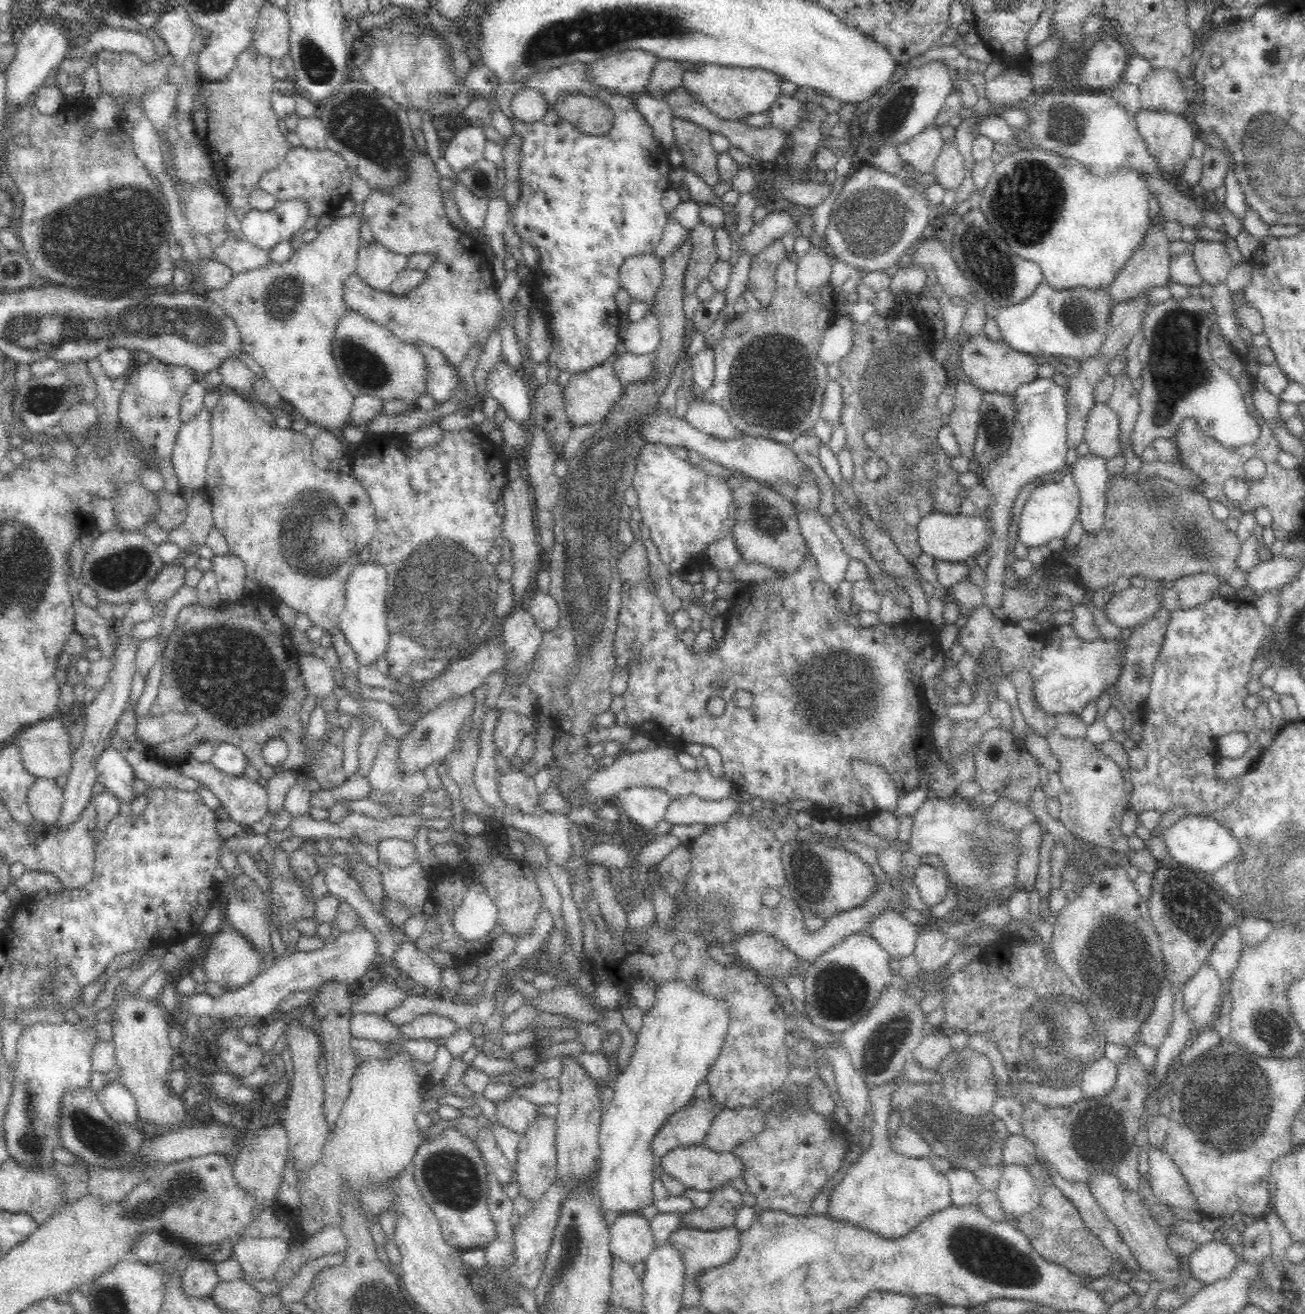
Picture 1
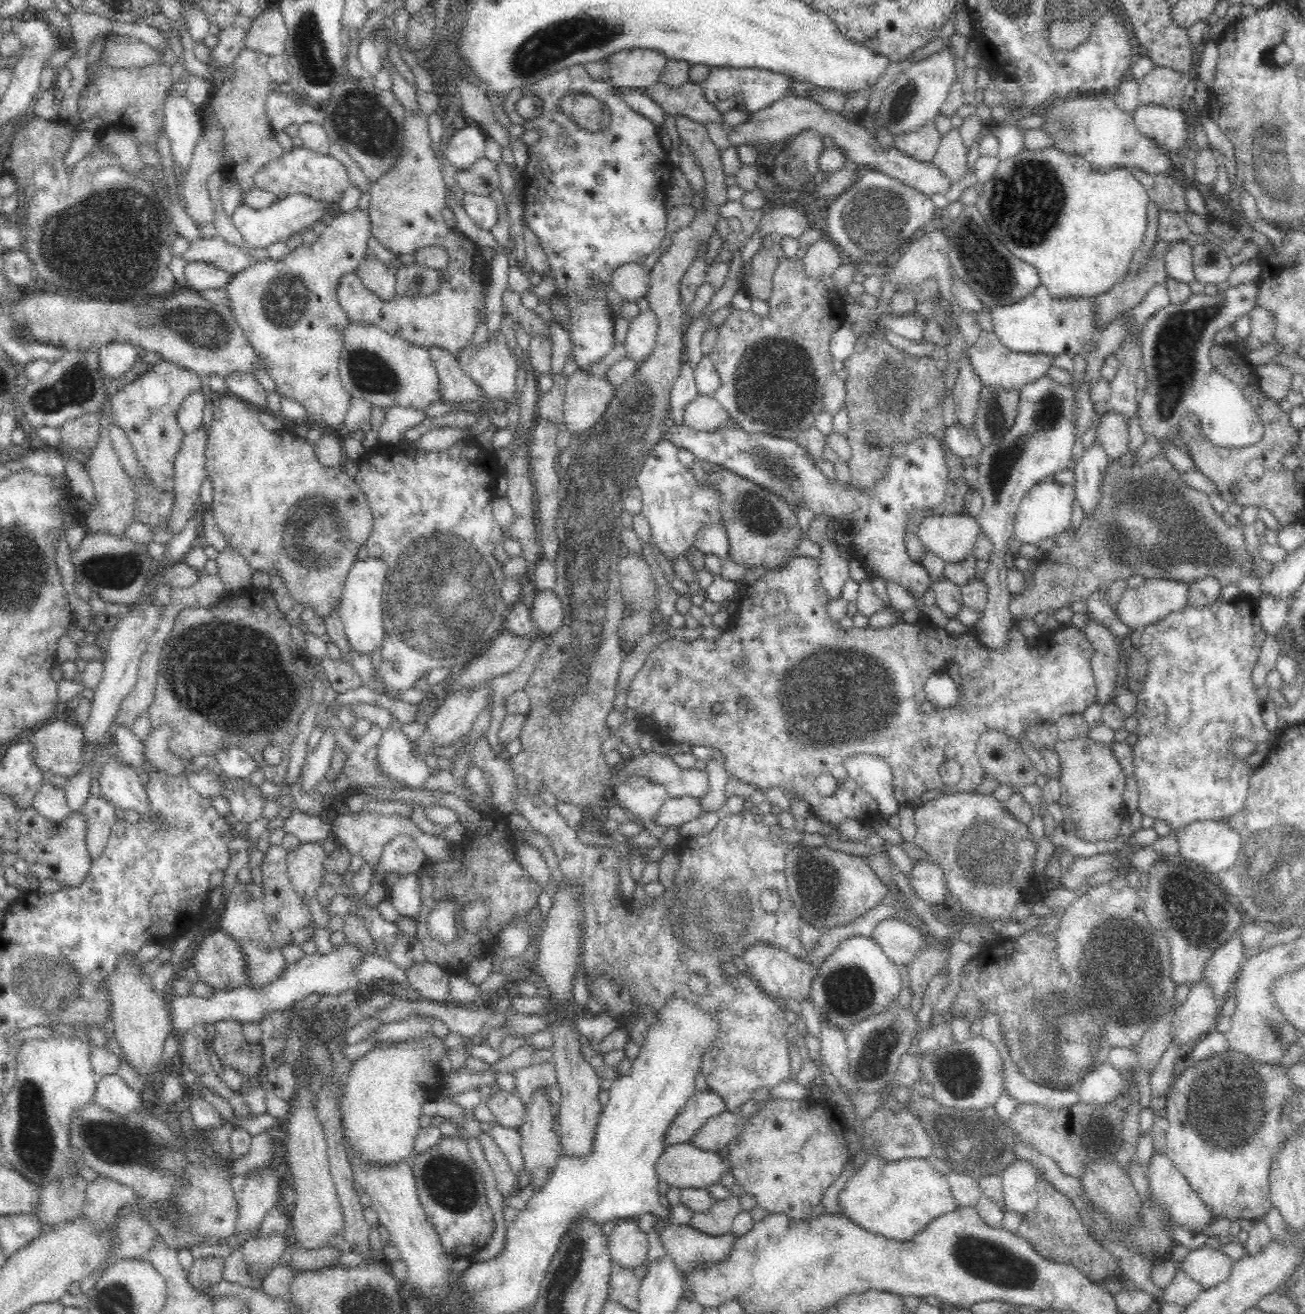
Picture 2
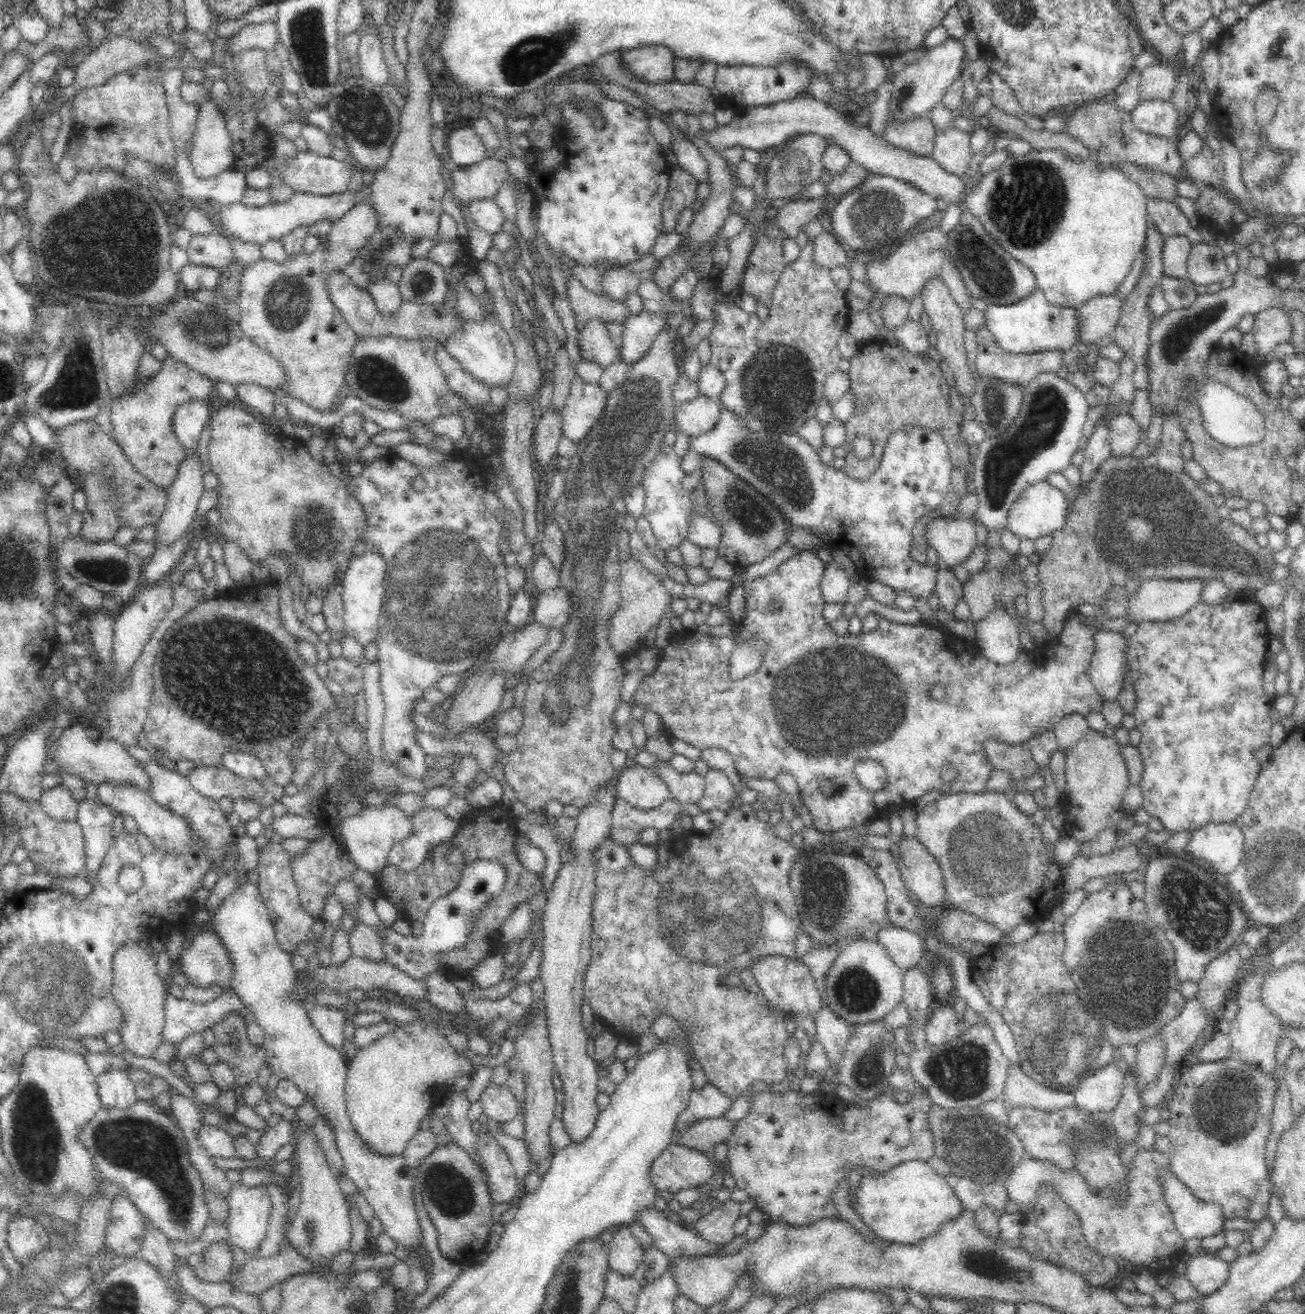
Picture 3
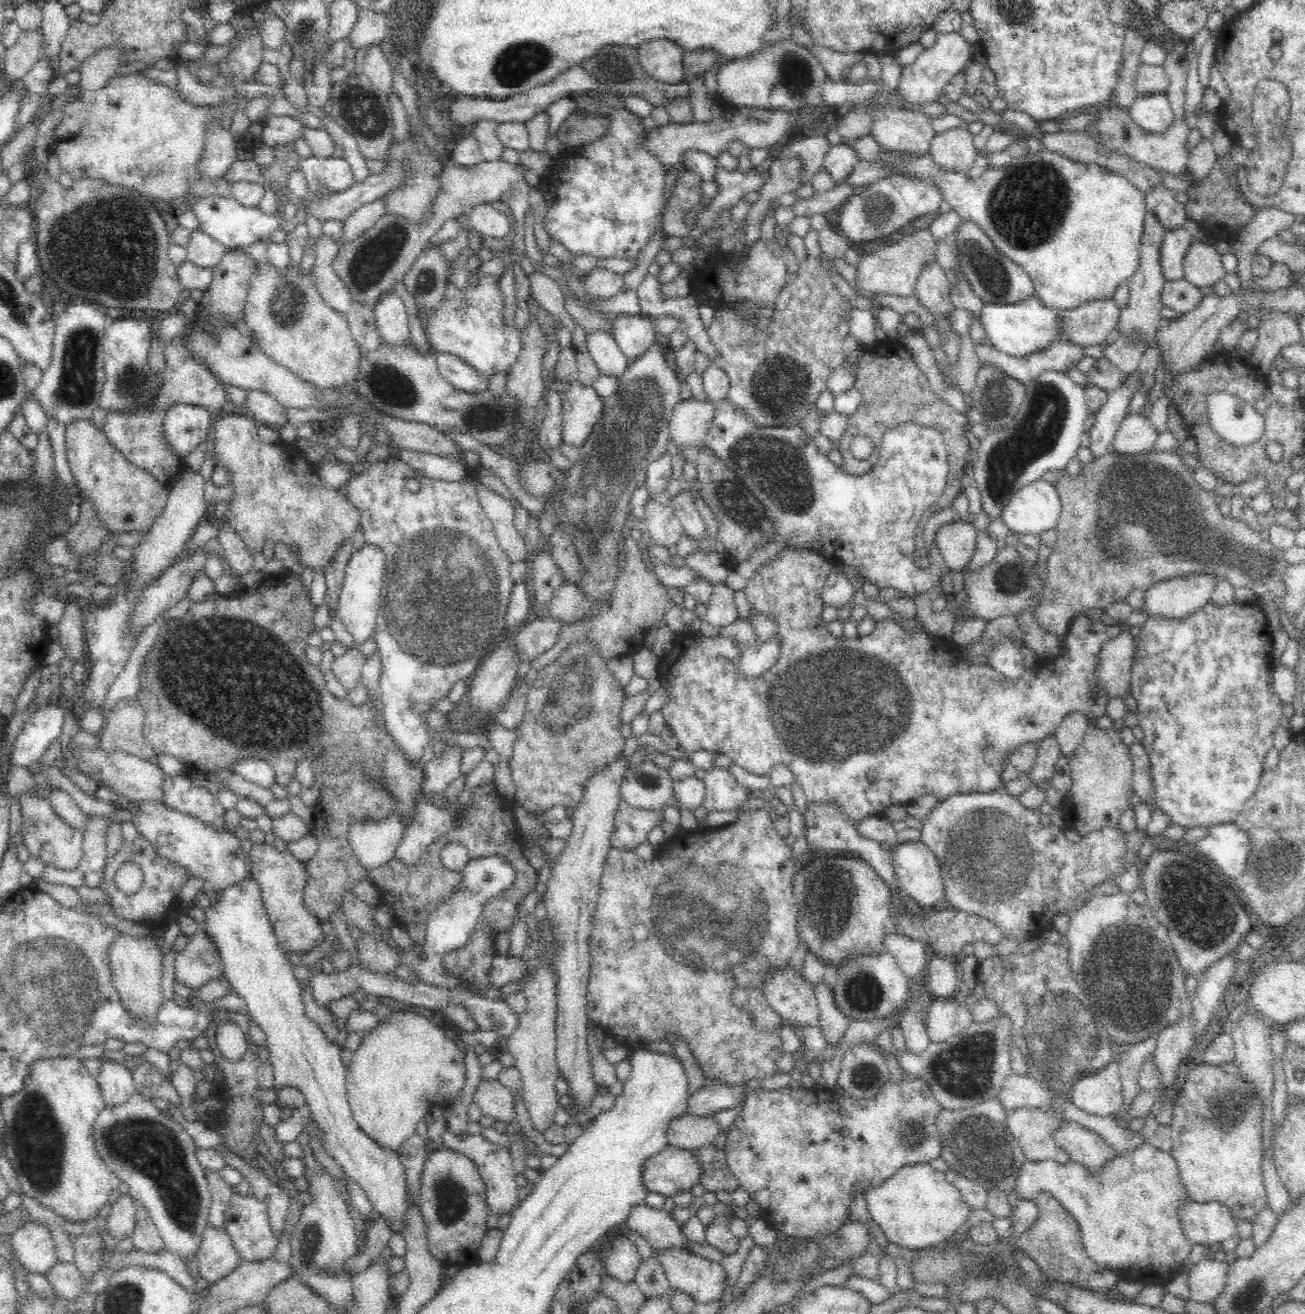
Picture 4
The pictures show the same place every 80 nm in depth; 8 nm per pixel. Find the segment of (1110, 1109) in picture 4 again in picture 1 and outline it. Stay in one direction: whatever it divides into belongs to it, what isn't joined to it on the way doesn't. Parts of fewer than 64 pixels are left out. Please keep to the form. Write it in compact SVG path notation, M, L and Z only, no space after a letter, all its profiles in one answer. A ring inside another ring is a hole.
M1105 1056L1097 1058L1083 1072L1083 1080L1080 1082L1082 1098L1099 1100L1108 1096L1116 1086L1117 1078L1116 1065Z

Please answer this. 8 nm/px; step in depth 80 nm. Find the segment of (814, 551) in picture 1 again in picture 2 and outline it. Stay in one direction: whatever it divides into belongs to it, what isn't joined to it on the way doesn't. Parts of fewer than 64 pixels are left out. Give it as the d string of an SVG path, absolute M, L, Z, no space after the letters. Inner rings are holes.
M836 540L822 541L822 555L819 557L819 573L828 601L842 598L844 584L850 578L849 563L836 552Z

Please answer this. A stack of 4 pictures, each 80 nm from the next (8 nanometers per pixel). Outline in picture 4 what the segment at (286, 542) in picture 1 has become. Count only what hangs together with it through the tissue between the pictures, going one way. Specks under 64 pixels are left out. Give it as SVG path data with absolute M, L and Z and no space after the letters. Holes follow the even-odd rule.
M244 410L238 413L220 414L214 416L211 429L211 457L215 466L223 466L232 471L231 485L236 495L228 501L223 519L227 519L235 532L246 543L254 554L260 554L264 540L273 540L287 547L290 544L298 546L301 552L301 565L310 568L322 568L334 558L336 548L351 540L358 528L360 515L358 509L344 497L342 489L328 489L322 485L318 477L318 465L309 463L304 453L297 450L292 443L266 445L258 437L258 423Z

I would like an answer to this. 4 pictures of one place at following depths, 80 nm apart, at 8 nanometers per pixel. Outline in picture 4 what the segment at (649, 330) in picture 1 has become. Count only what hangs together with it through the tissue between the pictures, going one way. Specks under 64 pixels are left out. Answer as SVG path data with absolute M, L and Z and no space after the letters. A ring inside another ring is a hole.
M618 313L609 317L612 321L611 337L629 362L636 361L659 339L647 316Z

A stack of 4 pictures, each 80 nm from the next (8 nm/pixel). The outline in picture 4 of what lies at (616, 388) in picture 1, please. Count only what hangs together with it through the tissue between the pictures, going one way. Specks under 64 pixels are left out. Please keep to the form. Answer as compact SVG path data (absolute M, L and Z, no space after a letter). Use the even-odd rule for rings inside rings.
M579 381L563 394L562 443L580 449L600 420L604 405L594 388L585 388Z

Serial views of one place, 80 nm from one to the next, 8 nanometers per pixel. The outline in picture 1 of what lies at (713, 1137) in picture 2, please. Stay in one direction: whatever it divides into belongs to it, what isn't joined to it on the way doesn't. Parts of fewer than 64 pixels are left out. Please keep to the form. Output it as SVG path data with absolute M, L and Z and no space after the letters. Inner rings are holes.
M740 1107L732 1110L721 1108L712 1119L702 1145L713 1151L731 1151L762 1130L766 1111L752 1107Z

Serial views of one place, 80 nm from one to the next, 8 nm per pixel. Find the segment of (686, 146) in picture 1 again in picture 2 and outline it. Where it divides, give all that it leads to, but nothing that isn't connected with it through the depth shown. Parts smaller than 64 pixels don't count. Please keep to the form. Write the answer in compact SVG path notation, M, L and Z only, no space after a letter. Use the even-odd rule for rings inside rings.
M681 115L676 117L676 127L679 137L682 138L682 140L684 140L686 144L688 144L688 146L691 148L691 151L694 153L694 156L697 158L697 161L699 162L699 164L701 164L705 178L705 196L703 197L702 204L704 208L694 214L694 218L692 218L692 222L690 222L688 226L681 228L680 230L677 230L674 233L674 236L672 237L673 243L671 244L669 251L664 252L661 257L656 261L656 264L654 264L654 266L651 268L650 282L648 282L649 293L647 294L647 300L649 301L649 306L651 307L650 309L656 314L656 317L658 318L660 324L652 353L646 358L646 360L640 362L638 366L638 371L628 380L628 384L620 386L618 389L615 390L614 397L612 398L610 404L608 404L608 408L606 408L606 412L604 412L603 417L598 420L598 422L590 430L590 432L584 433L575 442L573 460L571 464L565 469L563 476L559 479L558 514L556 514L555 524L556 532L559 538L559 559L556 559L554 562L557 575L553 592L556 593L556 596L558 596L558 599L560 599L560 601L562 601L562 605L564 605L564 620L563 625L556 632L551 633L551 636L553 636L553 641L549 644L549 647L541 654L540 660L535 666L534 672L530 675L530 678L526 683L524 689L526 691L526 694L528 695L528 712L526 712L526 714L524 715L524 724L522 724L522 728L518 736L518 740L520 741L520 752L516 752L514 756L507 756L508 765L510 765L510 769L512 769L512 775L514 775L514 778L512 779L514 779L514 783L516 783L516 787L517 790L519 790L519 794L523 794L523 796L527 796L528 798L535 798L535 800L540 800L541 787L544 787L544 789L548 789L548 792L550 792L550 794L554 794L554 797L559 802L576 806L577 808L580 808L584 811L588 811L588 809L590 807L595 806L596 803L604 801L606 799L606 793L609 792L609 789L612 787L611 778L613 775L614 767L610 766L606 762L606 752L602 751L602 744L604 744L604 742L606 742L606 740L608 740L608 738L610 738L612 734L612 730L607 725L607 718L608 714L610 714L610 712L614 710L616 694L619 692L616 688L618 687L620 664L622 664L622 660L624 660L627 655L624 651L622 651L622 649L620 649L620 643L618 643L618 635L616 635L616 630L618 630L618 624L620 624L620 620L622 620L622 614L625 608L625 603L621 596L621 576L619 575L618 571L619 560L621 559L619 555L619 546L621 543L621 534L623 526L620 514L622 512L623 497L626 496L628 490L630 490L632 487L637 486L637 476L640 474L642 466L646 464L646 458L648 458L648 456L652 454L652 450L654 450L654 448L658 446L658 442L663 440L662 437L665 430L664 423L666 422L665 420L668 418L668 416L670 416L671 406L669 404L669 395L671 394L675 381L678 379L679 373L682 369L682 364L684 362L683 349L685 348L685 332L683 322L685 312L683 311L683 309L685 308L685 306L684 303L680 300L680 293L678 293L678 284L680 284L680 278L684 276L684 273L688 270L688 267L692 264L692 262L694 262L694 259L697 257L698 251L702 247L704 247L704 242L708 242L710 240L710 237L716 233L716 224L718 224L718 220L720 220L720 207L724 206L724 204L730 201L730 199L728 199L728 185L726 185L725 181L727 174L724 172L723 169L723 164L721 161L721 151L712 142L712 139L709 137L708 130L706 130L707 128L701 123L694 122L688 119L687 117Z

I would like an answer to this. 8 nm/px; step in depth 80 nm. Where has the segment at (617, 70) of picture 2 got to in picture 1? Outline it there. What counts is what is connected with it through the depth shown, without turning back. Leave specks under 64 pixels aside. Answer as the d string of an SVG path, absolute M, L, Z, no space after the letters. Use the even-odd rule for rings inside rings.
M640 49L612 53L606 58L587 64L592 84L609 88L612 92L630 97L644 93L652 71L660 62L655 54Z

